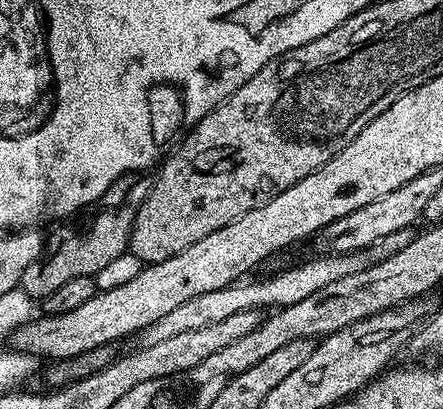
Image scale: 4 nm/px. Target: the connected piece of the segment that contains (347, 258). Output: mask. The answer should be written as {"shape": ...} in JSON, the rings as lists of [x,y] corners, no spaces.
{"shape":[[[410,230],[394,231],[391,235],[386,235],[383,239],[375,239],[371,247],[360,249],[354,253],[334,253],[330,252],[329,257],[321,257],[318,261],[307,261],[303,265],[295,265],[283,273],[277,273],[274,277],[267,277],[263,281],[249,281],[242,279],[234,281],[227,287],[219,287],[219,291],[203,291],[203,295],[195,295],[192,299],[187,299],[187,303],[182,303],[180,307],[174,307],[168,315],[163,315],[151,327],[147,327],[139,334],[140,348],[155,347],[155,343],[163,339],[172,339],[174,335],[179,335],[182,331],[196,331],[202,327],[208,327],[215,323],[228,319],[230,315],[236,315],[239,311],[248,309],[268,310],[270,307],[284,307],[294,305],[302,299],[307,299],[315,291],[325,289],[327,283],[336,283],[338,279],[343,279],[343,275],[355,275],[355,271],[363,271],[391,255],[395,251],[403,251],[407,247]]]}

